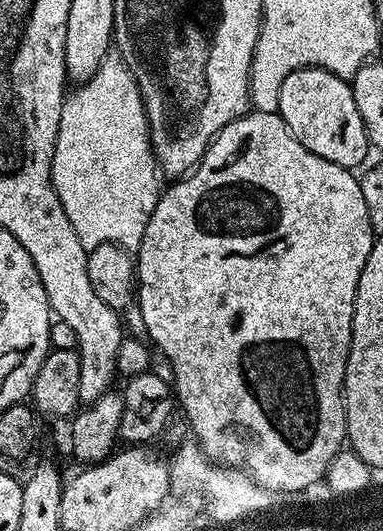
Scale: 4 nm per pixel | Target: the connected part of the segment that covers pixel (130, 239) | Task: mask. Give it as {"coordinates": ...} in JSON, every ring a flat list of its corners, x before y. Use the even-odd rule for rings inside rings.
{"coordinates":[[118,58,106,59,90,80,75,88,62,106,50,180,76,238,87,250,101,244,136,250,160,195,160,169,150,145,140,90]]}

